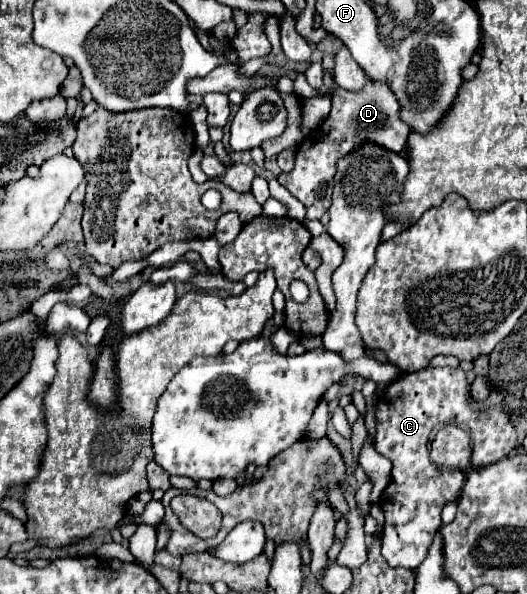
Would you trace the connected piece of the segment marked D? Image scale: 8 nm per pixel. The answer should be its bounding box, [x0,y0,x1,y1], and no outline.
[278,82,410,220]

